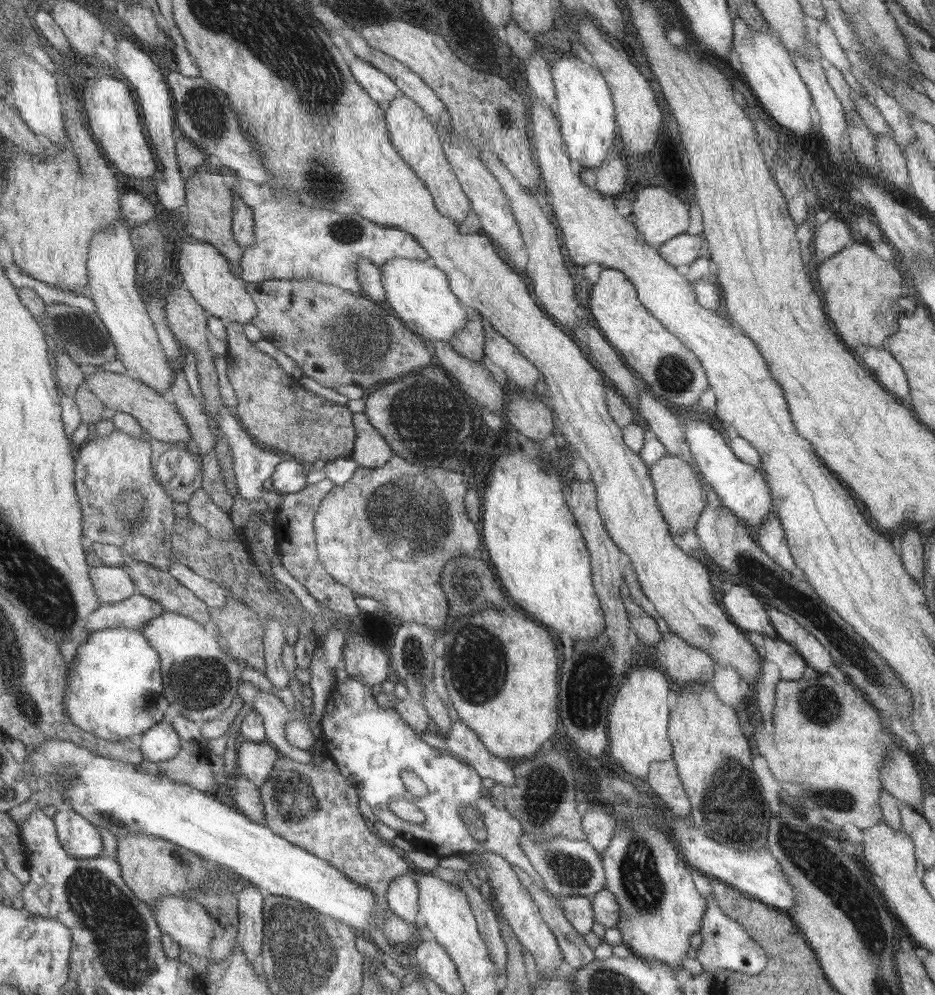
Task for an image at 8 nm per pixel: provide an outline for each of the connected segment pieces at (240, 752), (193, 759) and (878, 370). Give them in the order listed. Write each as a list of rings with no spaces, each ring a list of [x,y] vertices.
[[[241,742],[237,746],[237,770],[257,788],[265,786],[279,762],[279,750],[269,742]]]
[[[183,740],[183,752],[165,764],[159,764],[159,768],[161,768],[159,776],[167,776],[173,782],[189,784],[207,794],[219,792],[209,760],[209,750],[201,748],[201,744],[197,742]]]
[[[865,346],[859,350],[859,358],[867,366],[867,370],[875,374],[875,378],[883,388],[887,388],[897,398],[903,398],[907,394],[905,372],[901,370],[903,366],[899,366],[899,362],[893,358],[891,352],[887,352],[885,348],[881,350]]]

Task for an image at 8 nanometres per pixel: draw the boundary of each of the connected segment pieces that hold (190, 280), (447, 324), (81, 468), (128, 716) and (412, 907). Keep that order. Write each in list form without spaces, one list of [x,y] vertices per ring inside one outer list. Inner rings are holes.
[[[181,242],[181,256],[179,256],[179,274],[183,276],[183,286],[193,292],[197,304],[201,304],[209,314],[223,318],[225,322],[239,322],[251,324],[259,316],[259,306],[251,298],[249,282],[243,280],[239,274],[233,272],[231,260],[211,242]]]
[[[363,258],[359,262],[359,282],[363,284],[367,298],[389,304],[395,310],[397,318],[401,322],[405,322],[415,334],[419,334],[425,340],[451,342],[471,322],[469,308],[451,290],[449,274],[443,272],[433,262],[419,262],[419,260],[411,260],[411,258],[393,258],[391,262],[387,262],[385,268],[379,268],[369,258]]]
[[[115,428],[111,432],[111,436],[95,436],[91,442],[87,442],[85,446],[81,446],[77,450],[77,474],[75,474],[75,486],[77,486],[77,496],[79,496],[79,502],[83,506],[83,532],[85,532],[85,538],[89,538],[93,544],[109,544],[109,546],[119,546],[125,550],[125,556],[127,558],[133,558],[133,560],[139,560],[139,562],[145,562],[145,564],[151,564],[153,568],[159,568],[163,572],[169,572],[169,568],[173,564],[177,564],[177,558],[175,558],[175,546],[171,544],[173,542],[173,536],[175,536],[175,524],[177,524],[177,512],[173,510],[173,500],[171,496],[165,492],[165,486],[155,480],[155,460],[153,460],[153,448],[149,444],[149,440],[139,440],[119,428]]]
[[[111,628],[93,632],[89,642],[77,648],[75,660],[69,664],[69,682],[67,682],[67,698],[65,710],[71,720],[87,732],[97,734],[109,742],[121,740],[139,740],[157,724],[165,722],[165,712],[169,710],[171,702],[167,698],[165,682],[163,682],[163,658],[159,650],[151,648],[151,642],[143,636],[143,630],[125,630],[125,628]]]
[[[399,876],[391,884],[391,890],[389,890],[389,896],[387,896],[387,904],[403,920],[407,920],[411,924],[421,924],[419,898],[421,898],[419,882],[415,882],[411,876]]]

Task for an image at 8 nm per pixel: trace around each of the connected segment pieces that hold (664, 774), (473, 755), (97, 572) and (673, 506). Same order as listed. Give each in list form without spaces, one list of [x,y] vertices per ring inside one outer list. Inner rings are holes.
[[[675,758],[665,762],[655,762],[651,766],[651,774],[647,778],[647,786],[655,790],[655,794],[667,804],[667,808],[677,816],[687,816],[693,812],[693,802],[679,778],[679,768]]]
[[[457,720],[453,724],[453,732],[449,734],[449,738],[443,738],[431,732],[419,732],[419,734],[421,734],[421,740],[427,742],[429,746],[451,750],[453,754],[461,756],[467,762],[467,766],[479,772],[483,780],[489,778],[495,784],[505,784],[505,786],[517,784],[513,766],[509,766],[507,760],[491,754],[491,750],[483,744],[479,734],[471,730],[471,726],[467,726],[463,720]]]
[[[115,566],[91,568],[91,580],[95,584],[95,592],[103,606],[125,602],[139,592],[135,580],[131,580],[131,576],[123,568]]]
[[[669,454],[651,468],[651,474],[653,474],[655,490],[657,490],[657,500],[661,504],[661,512],[671,528],[671,534],[679,540],[679,536],[683,536],[685,532],[697,530],[701,514],[707,508],[707,492],[703,490],[703,482],[701,482],[699,474],[695,472],[695,466],[691,466],[689,462],[685,462],[679,456]]]

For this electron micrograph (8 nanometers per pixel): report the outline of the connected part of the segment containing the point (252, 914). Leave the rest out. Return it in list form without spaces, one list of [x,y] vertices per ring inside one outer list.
[[[249,884],[239,892],[239,944],[247,958],[255,964],[257,956],[265,952],[265,898],[259,886]]]

